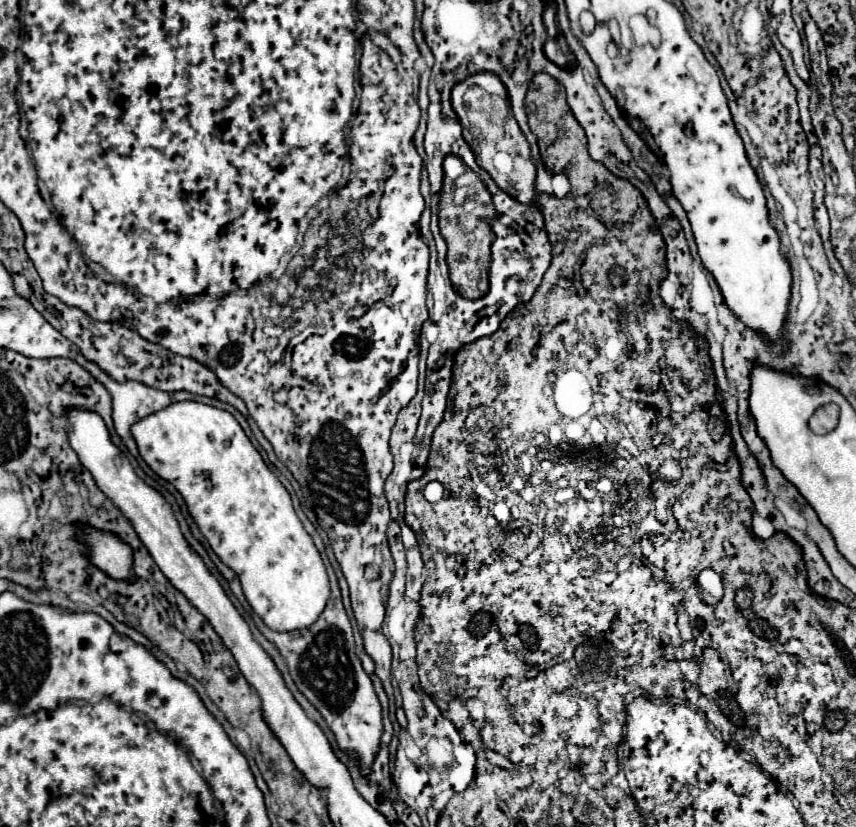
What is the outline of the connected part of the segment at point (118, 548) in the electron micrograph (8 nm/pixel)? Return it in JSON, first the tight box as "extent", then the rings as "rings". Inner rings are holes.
{"extent":[81,527,133,579],"rings":[[[93,527],[81,529],[83,541],[91,547],[91,561],[113,579],[129,579],[133,565],[133,551],[115,533]]]}

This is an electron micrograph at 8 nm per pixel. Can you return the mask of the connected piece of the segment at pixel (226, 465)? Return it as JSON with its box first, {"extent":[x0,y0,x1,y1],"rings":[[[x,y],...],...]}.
{"extent":[133,401,329,631],"rings":[[[181,401],[133,427],[143,461],[185,499],[215,555],[235,571],[245,599],[273,631],[311,627],[329,599],[329,579],[313,539],[303,529],[287,489],[269,471],[237,419],[217,407]]]}

